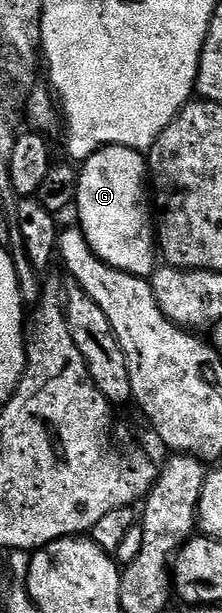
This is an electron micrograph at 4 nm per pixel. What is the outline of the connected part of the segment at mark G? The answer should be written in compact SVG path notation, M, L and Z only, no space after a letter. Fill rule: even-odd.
M105 146L102 150L96 150L88 160L80 163L79 173L77 175L77 201L75 203L75 211L77 210L78 219L76 218L76 221L80 225L83 236L87 236L87 244L91 244L91 252L95 252L95 256L99 256L99 260L111 264L111 268L119 268L131 276L139 276L140 278L149 278L159 266L159 247L155 233L155 218L151 213L151 190L147 185L149 181L149 164L146 155L140 150L132 150L126 146Z

